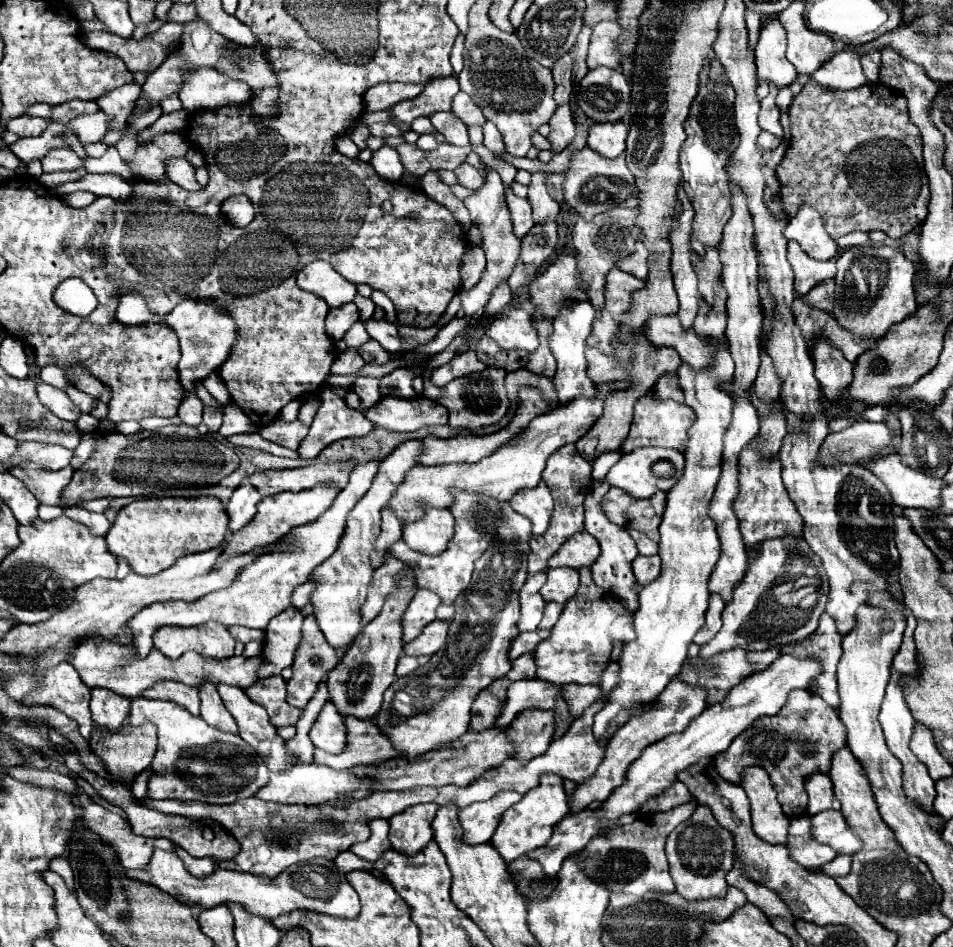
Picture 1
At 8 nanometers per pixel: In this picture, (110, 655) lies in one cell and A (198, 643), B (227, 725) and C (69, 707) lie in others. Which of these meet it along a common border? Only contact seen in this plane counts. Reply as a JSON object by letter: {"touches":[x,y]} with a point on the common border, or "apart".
{"A":{"touches":[188,651]},"B":{"touches":[207,681]},"C":{"touches":[78,674]}}

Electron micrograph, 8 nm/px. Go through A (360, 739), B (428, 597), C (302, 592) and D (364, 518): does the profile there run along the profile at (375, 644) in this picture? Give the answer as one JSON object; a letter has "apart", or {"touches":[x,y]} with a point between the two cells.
{"A":{"touches":[359,718]},"B":{"touches":[403,616]},"C":"apart","D":{"touches":[357,635]}}

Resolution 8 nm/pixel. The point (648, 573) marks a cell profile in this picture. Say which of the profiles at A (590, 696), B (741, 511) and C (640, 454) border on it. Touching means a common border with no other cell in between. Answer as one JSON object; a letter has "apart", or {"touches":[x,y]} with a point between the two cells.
{"A":"apart","B":"apart","C":"apart"}

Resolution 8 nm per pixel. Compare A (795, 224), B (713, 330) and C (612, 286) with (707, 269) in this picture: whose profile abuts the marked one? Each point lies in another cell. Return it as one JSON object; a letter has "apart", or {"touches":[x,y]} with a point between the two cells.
{"A":"apart","B":{"touches":[712,295]},"C":"apart"}

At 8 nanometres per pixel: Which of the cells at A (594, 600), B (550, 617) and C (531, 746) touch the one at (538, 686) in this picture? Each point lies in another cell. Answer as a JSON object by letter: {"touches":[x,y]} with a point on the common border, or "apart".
{"A":{"touches":[548,681]},"B":"apart","C":{"touches":[528,708]}}

